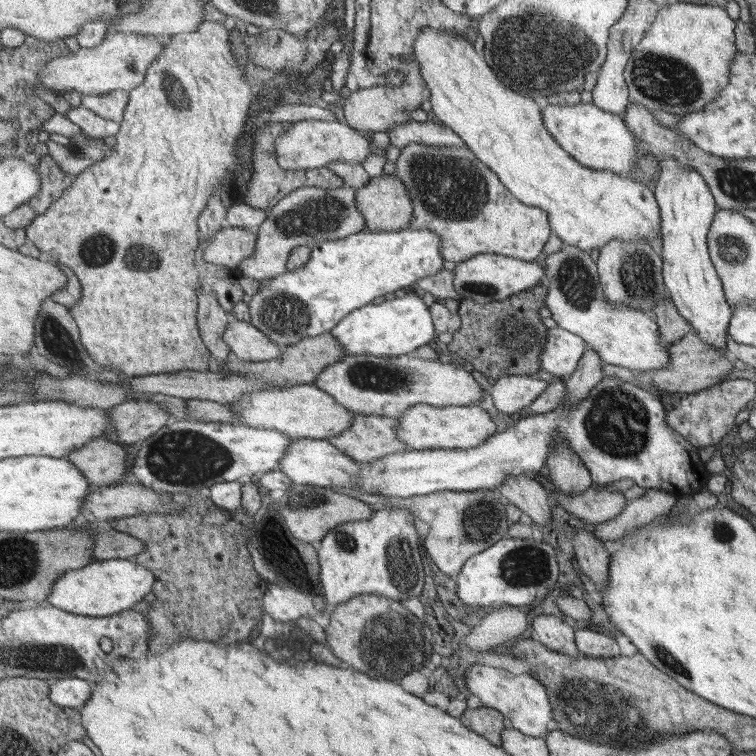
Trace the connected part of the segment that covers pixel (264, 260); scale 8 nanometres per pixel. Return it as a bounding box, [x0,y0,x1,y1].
[234,186,367,281]

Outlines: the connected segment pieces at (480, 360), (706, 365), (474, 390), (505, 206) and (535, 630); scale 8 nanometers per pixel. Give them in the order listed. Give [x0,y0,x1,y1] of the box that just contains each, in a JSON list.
[[450,284,548,380],[641,332,733,395],[316,353,484,419],[395,143,550,263],[531,615,579,657]]

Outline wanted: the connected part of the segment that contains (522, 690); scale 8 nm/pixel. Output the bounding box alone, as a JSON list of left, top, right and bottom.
[466,664,555,738]

